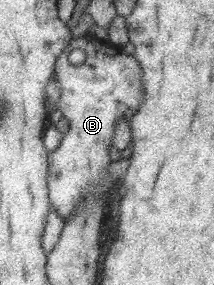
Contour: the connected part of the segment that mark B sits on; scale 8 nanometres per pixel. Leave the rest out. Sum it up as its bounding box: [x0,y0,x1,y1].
[48,36,143,221]

